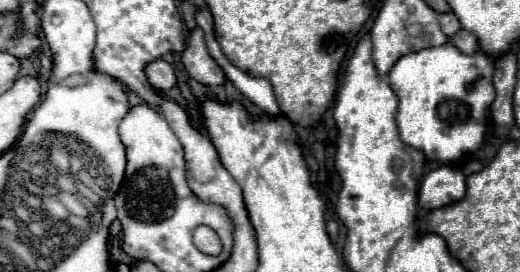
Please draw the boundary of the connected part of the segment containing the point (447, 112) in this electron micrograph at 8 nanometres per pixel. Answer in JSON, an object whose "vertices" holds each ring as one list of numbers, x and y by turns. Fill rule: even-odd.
{"vertices":[[446,42,438,48,426,48,402,56,386,76,390,88,398,96,396,124,402,142,420,150,426,156,426,160,436,160,442,164,458,162,466,154,474,154,476,150,480,150,486,144,488,110,494,102,492,74,494,74,494,60,490,56,486,56,484,52,472,56,462,54,452,42]]}

